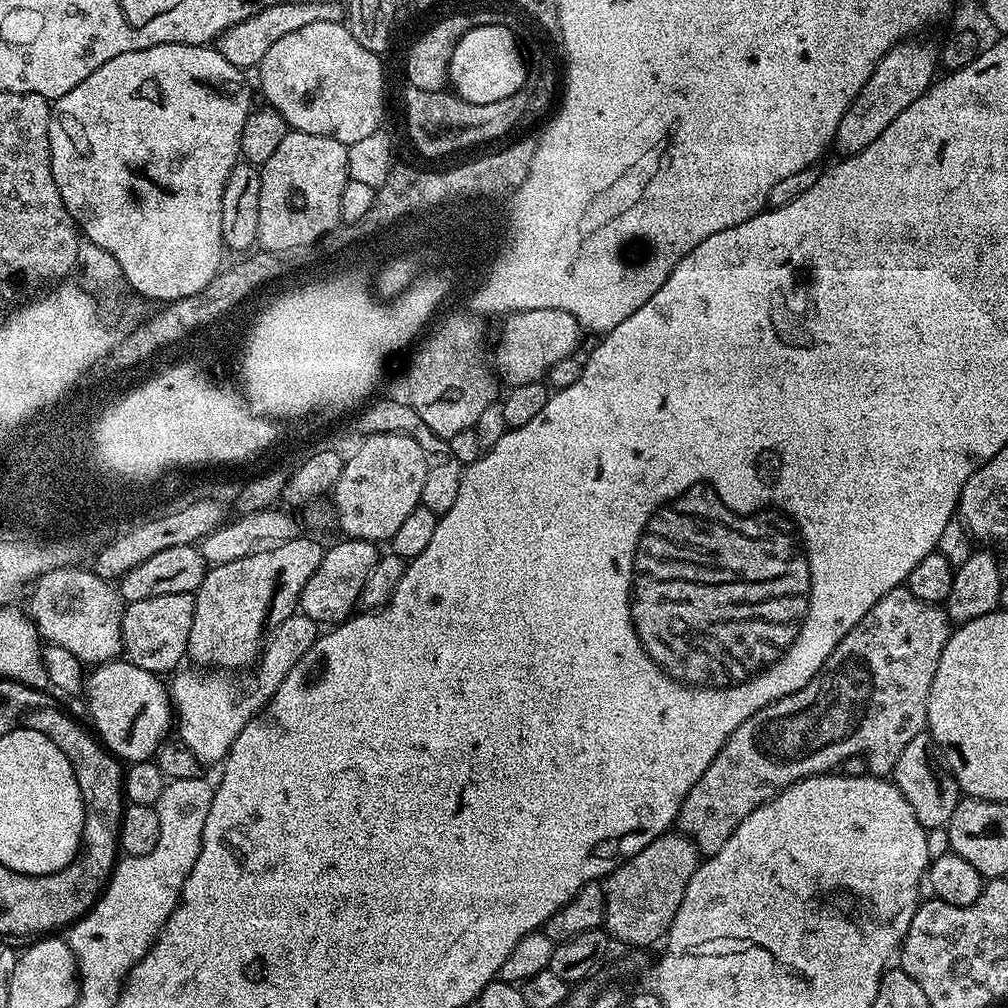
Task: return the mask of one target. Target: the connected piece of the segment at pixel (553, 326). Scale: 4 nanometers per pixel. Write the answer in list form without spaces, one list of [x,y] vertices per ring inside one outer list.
[[[547,308],[525,312],[509,311],[503,319],[504,325],[500,328],[492,360],[496,363],[495,375],[499,379],[501,376],[512,388],[543,381],[554,362],[562,362],[562,358],[577,351],[576,343],[580,340],[582,329],[579,322],[564,310]]]

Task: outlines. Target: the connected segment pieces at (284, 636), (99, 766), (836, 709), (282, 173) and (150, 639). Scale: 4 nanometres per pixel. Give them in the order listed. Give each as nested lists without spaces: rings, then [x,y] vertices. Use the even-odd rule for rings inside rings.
[[[294,614],[286,618],[275,625],[271,632],[272,637],[269,640],[267,637],[259,653],[258,663],[251,669],[252,676],[246,677],[244,681],[235,680],[232,677],[235,675],[217,674],[212,670],[180,670],[171,677],[171,711],[174,713],[175,731],[180,731],[179,743],[188,748],[190,754],[194,754],[194,758],[199,760],[201,765],[219,765],[223,761],[232,749],[232,743],[238,738],[238,734],[250,723],[252,717],[260,715],[280,683],[286,678],[286,674],[290,674],[293,666],[307,654],[310,646],[314,646],[318,639],[316,621],[303,614]]]
[[[49,706],[29,711],[26,724],[34,730],[45,732],[54,742],[54,746],[58,746],[64,751],[66,758],[70,758],[70,766],[74,766],[74,774],[78,778],[78,790],[82,790],[84,799],[82,839],[88,836],[88,856],[84,856],[84,864],[80,864],[80,868],[72,868],[72,872],[62,870],[64,880],[56,880],[56,892],[60,892],[60,896],[44,896],[44,924],[48,924],[48,904],[52,904],[52,924],[56,930],[60,930],[80,919],[76,912],[84,916],[80,908],[84,909],[84,904],[92,907],[88,900],[93,904],[97,901],[92,897],[92,892],[100,895],[96,891],[96,884],[101,884],[100,876],[104,876],[104,872],[110,876],[112,874],[108,869],[108,856],[104,856],[104,852],[112,852],[112,840],[120,843],[120,819],[116,817],[116,808],[124,811],[126,797],[125,769],[121,761],[113,756],[95,735],[87,736],[80,729],[78,721],[71,720],[62,712],[55,712],[54,708]],[[96,808],[112,808],[112,812],[108,812],[108,816],[96,816]]]
[[[901,586],[890,590],[890,594],[886,594],[878,601],[870,610],[870,614],[866,614],[866,618],[862,618],[862,622],[858,622],[858,626],[854,626],[854,630],[850,630],[850,634],[846,634],[846,638],[842,638],[842,642],[838,642],[838,646],[832,651],[832,657],[828,659],[822,671],[807,684],[802,690],[798,690],[794,694],[790,694],[786,698],[782,698],[778,702],[768,704],[762,710],[758,710],[758,714],[754,714],[742,722],[742,726],[738,726],[738,730],[734,734],[730,734],[730,738],[724,743],[719,754],[717,754],[714,762],[706,770],[706,774],[702,774],[702,778],[698,780],[696,785],[690,790],[690,794],[686,796],[680,807],[678,817],[678,828],[685,836],[691,836],[692,841],[696,843],[696,847],[701,853],[711,854],[716,852],[728,841],[730,834],[734,834],[734,830],[738,830],[738,826],[749,816],[758,806],[762,806],[767,800],[779,794],[784,788],[789,788],[792,784],[797,784],[799,780],[805,780],[807,776],[819,776],[825,772],[831,772],[839,769],[843,760],[851,761],[857,756],[864,756],[867,760],[867,767],[876,774],[888,774],[893,771],[898,762],[898,758],[902,754],[902,750],[906,750],[906,745],[918,735],[919,732],[925,731],[928,723],[928,699],[930,698],[930,686],[934,682],[934,674],[938,670],[938,658],[940,651],[944,648],[944,641],[950,635],[950,621],[947,611],[943,607],[927,604],[918,598],[914,598],[914,594],[906,586]]]
[[[290,130],[274,154],[259,169],[261,194],[258,198],[257,236],[259,247],[266,252],[293,249],[294,246],[315,245],[341,223],[342,190],[348,178],[348,145],[329,136]]]
[[[187,592],[158,594],[158,598],[142,598],[142,602],[125,603],[120,623],[120,642],[126,659],[134,666],[142,666],[142,670],[147,672],[175,673],[181,667],[180,659],[188,656],[195,601],[195,595]]]

